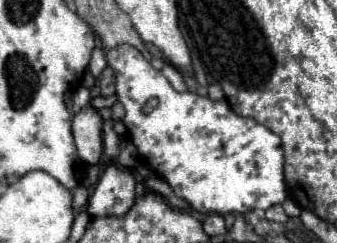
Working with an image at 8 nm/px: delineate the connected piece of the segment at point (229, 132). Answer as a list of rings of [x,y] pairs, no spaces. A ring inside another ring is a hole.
[[[123,44],[107,52],[107,62],[117,76],[117,96],[125,108],[127,136],[191,210],[243,214],[253,208],[267,210],[289,196],[283,176],[281,138],[269,128],[235,114],[225,100],[175,92],[167,78],[133,46]],[[153,96],[159,104],[145,114],[143,106]]]

